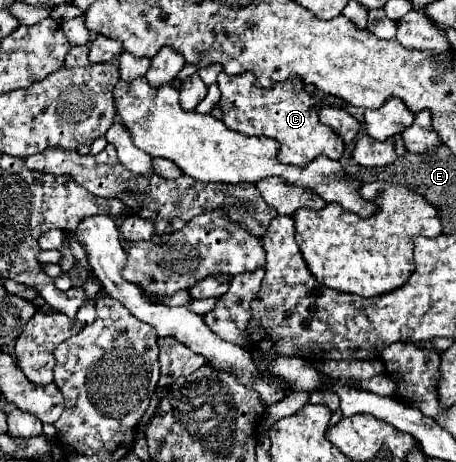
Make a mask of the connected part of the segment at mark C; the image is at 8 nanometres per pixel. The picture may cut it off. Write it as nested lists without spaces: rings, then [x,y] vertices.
[[[219,73],[217,85],[221,89],[219,107],[223,109],[223,123],[243,135],[263,135],[279,141],[279,161],[307,167],[315,157],[327,155],[329,159],[341,159],[345,143],[331,127],[319,123],[319,103],[303,89],[299,77],[289,77],[283,83],[277,83],[271,89],[261,89],[255,85],[251,73],[227,75]]]

